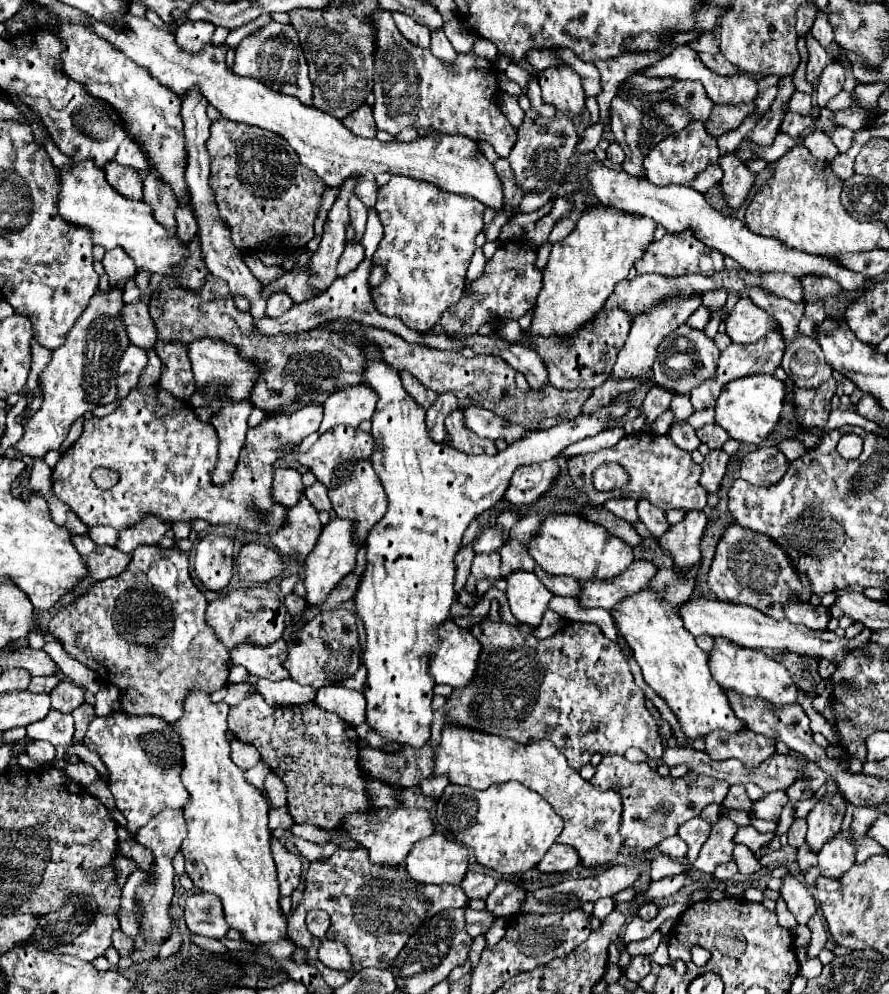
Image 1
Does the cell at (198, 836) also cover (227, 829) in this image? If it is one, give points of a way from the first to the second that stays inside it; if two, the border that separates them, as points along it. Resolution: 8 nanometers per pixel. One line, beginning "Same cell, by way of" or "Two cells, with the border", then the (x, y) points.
Same cell, by way of (211, 828)

